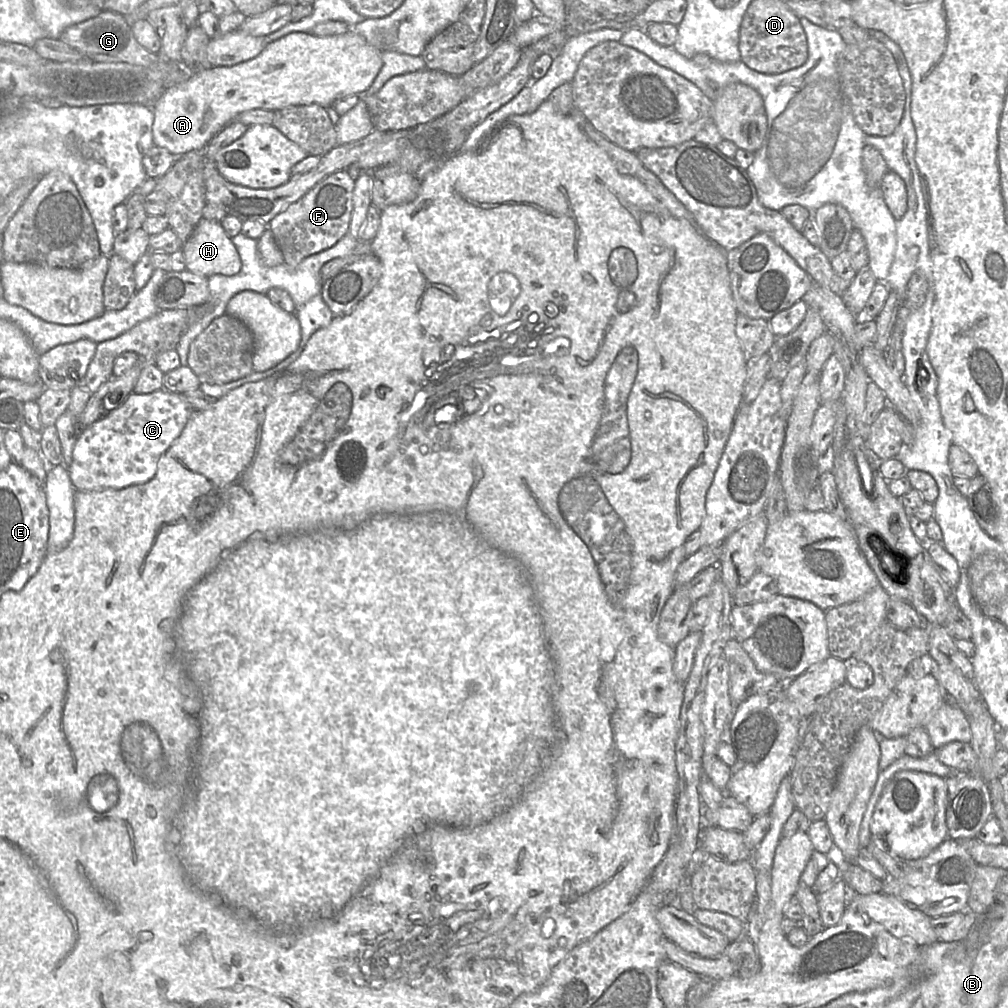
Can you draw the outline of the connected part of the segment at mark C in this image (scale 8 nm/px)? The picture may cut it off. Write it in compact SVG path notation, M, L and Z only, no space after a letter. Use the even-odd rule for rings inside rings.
M161 389L151 393L132 392L116 409L90 426L80 428L67 470L76 490L122 489L149 481L162 455L179 437L192 406L182 393Z

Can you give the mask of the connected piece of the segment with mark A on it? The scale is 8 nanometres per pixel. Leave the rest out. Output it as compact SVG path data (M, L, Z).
M352 27L346 33L333 36L316 36L307 32L291 32L275 41L269 42L260 54L250 60L233 66L212 66L207 69L190 72L185 80L165 89L161 97L155 102L153 106L154 121L152 126L153 143L158 147L168 150L174 156L179 156L192 150L205 149L207 144L220 130L234 121L236 116L245 111L254 109L276 111L287 106L310 104L332 107L332 104L342 97L349 95L360 95L361 97L362 93L369 88L382 67L381 52L368 44L362 36L355 33Z

